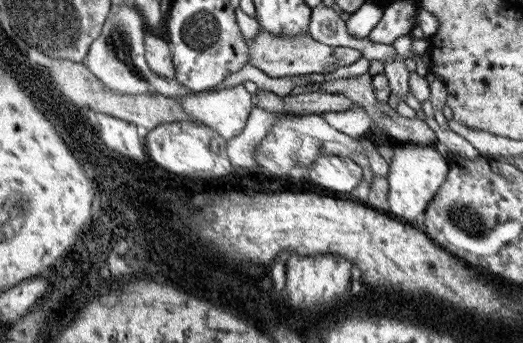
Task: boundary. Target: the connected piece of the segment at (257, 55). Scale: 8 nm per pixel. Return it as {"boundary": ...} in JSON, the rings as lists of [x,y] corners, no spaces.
{"boundary":[[[261,30],[248,43],[249,59],[247,63],[258,67],[266,75],[272,77],[286,77],[287,75],[306,75],[308,73],[330,73],[337,69],[337,61],[333,49],[312,38],[308,34],[297,36],[277,36],[269,31]]]}

